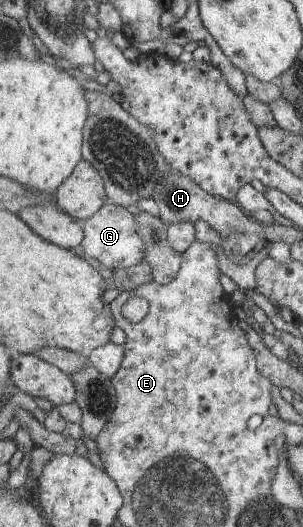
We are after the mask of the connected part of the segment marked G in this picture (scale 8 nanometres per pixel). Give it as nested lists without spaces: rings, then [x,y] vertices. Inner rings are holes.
[[[108,201],[94,216],[83,221],[85,238],[82,243],[82,251],[84,254],[97,259],[103,266],[112,271],[128,269],[144,261],[146,248],[149,245],[140,235],[135,217],[136,215],[130,213],[128,209],[122,209],[122,206]]]

